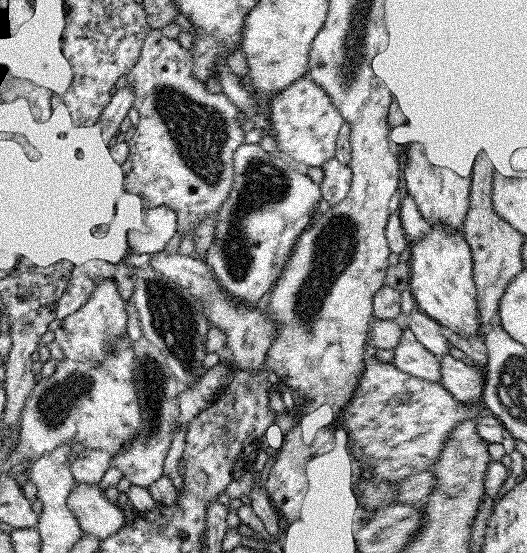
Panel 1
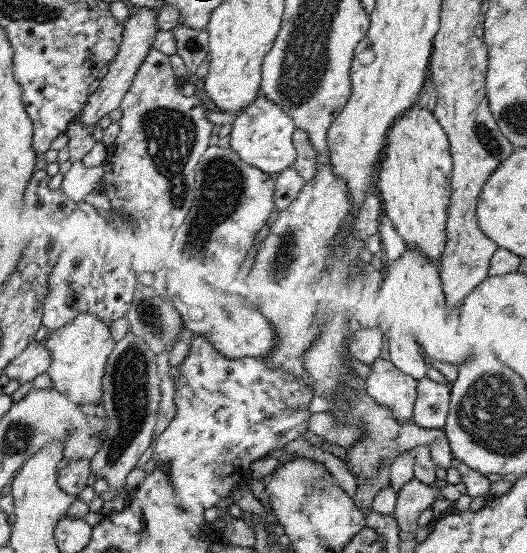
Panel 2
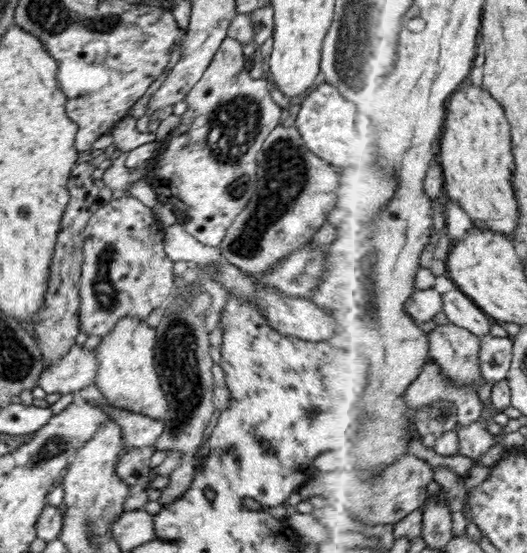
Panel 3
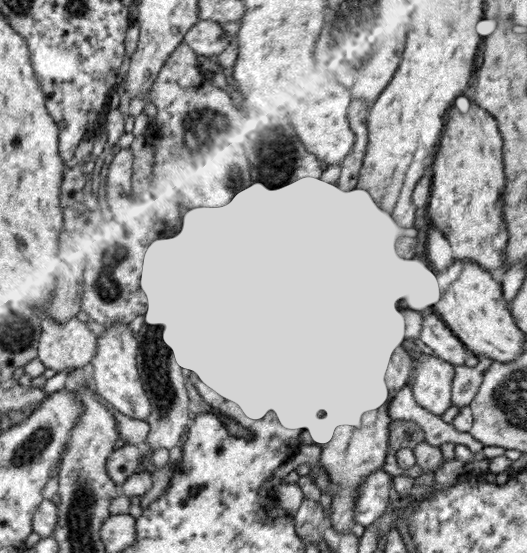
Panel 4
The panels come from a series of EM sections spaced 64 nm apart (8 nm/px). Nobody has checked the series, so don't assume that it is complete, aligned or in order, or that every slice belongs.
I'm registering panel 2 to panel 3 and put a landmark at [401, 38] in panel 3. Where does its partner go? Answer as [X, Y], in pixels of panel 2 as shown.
[352, 71]

